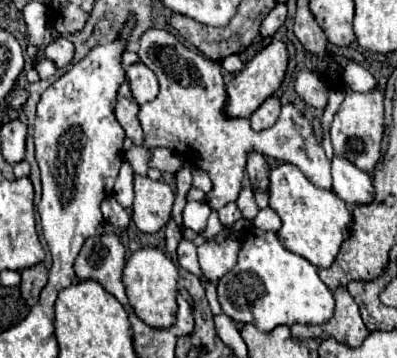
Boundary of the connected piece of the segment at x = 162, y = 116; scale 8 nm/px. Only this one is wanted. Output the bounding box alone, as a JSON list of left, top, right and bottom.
[125,27,333,211]

